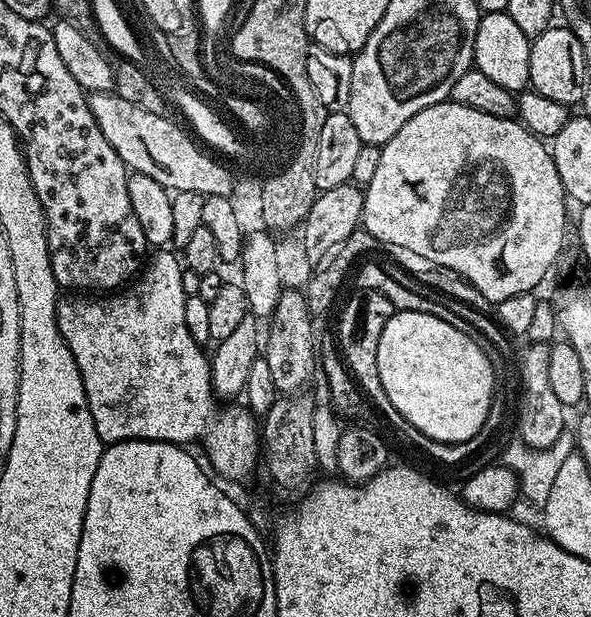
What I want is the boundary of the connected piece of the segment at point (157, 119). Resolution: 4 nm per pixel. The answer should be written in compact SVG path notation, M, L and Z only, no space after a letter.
M113 91L93 93L89 96L89 101L92 117L96 117L96 125L100 125L104 141L108 141L112 149L116 149L116 153L131 172L152 177L152 181L171 193L187 191L207 197L231 194L234 179L230 176L229 169L224 164L217 163L212 156L205 155L200 149L202 147L193 139L194 144L170 117L148 113L148 109L140 109L140 105L124 101L124 97Z

